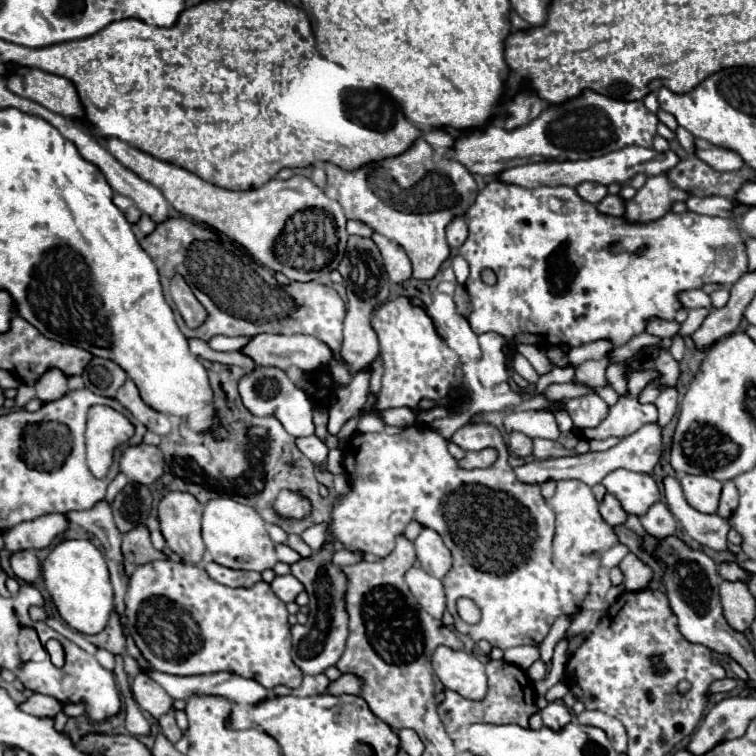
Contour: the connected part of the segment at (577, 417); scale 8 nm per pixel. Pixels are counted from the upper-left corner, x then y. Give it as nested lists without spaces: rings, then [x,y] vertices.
[[[596,394],[572,398],[566,402],[566,408],[568,408],[576,428],[580,428],[580,430],[598,426],[602,422],[602,418],[608,414],[608,404]]]

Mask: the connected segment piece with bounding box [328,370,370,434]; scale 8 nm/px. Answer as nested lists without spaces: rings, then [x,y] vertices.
[[[360,370],[348,386],[342,386],[330,404],[330,420],[328,420],[328,432],[338,434],[340,428],[358,414],[358,410],[364,406],[368,398],[368,382],[370,382],[370,372]]]

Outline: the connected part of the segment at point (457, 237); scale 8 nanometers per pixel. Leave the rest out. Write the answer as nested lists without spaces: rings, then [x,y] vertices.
[[[454,218],[446,228],[446,238],[452,248],[460,248],[462,242],[466,242],[466,234],[468,234],[468,226],[464,218]]]

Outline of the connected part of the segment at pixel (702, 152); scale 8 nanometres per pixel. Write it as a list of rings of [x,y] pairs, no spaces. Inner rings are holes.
[[[700,138],[696,140],[696,156],[700,160],[704,160],[706,164],[710,164],[718,172],[734,172],[744,166],[744,160],[740,154],[720,148],[720,146],[714,146],[714,144],[700,140]]]

